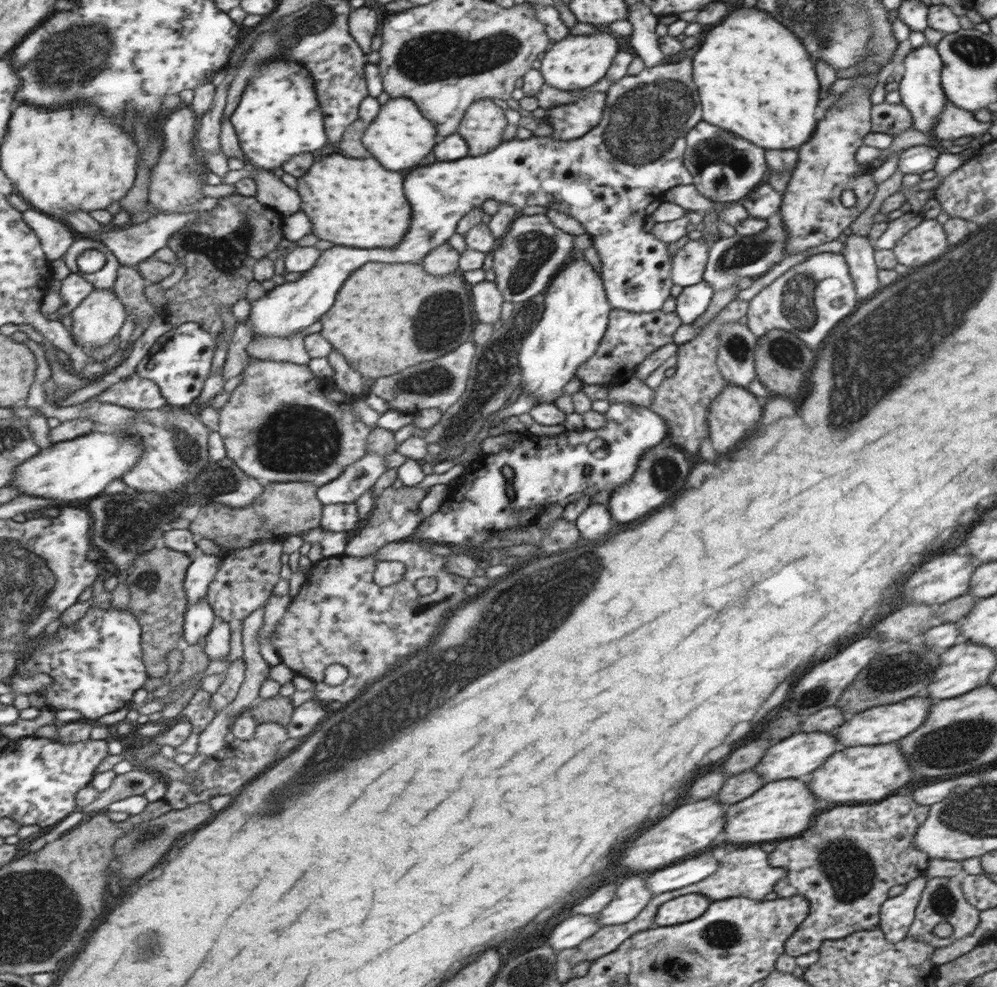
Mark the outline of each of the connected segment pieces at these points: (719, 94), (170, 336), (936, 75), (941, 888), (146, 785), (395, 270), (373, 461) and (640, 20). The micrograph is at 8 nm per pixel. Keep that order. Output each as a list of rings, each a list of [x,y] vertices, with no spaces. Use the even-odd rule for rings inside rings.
[[[742,6],[731,10],[721,24],[715,24],[700,44],[692,56],[692,80],[696,88],[701,88],[704,122],[719,126],[765,150],[797,148],[811,138],[816,130],[813,114],[819,98],[819,84],[807,52],[787,28],[777,24],[767,13]]]
[[[196,321],[174,326],[162,335],[136,367],[139,378],[151,380],[161,388],[169,404],[184,407],[200,398],[213,368],[217,340]]]
[[[924,45],[920,48],[910,49],[904,56],[903,75],[898,83],[900,103],[910,113],[913,128],[933,140],[932,146],[938,150],[941,148],[941,139],[933,135],[933,123],[941,115],[948,100],[940,85],[941,61],[936,49],[932,46]]]
[[[943,877],[931,878],[927,880],[927,886],[924,888],[923,896],[920,899],[919,906],[916,907],[912,927],[909,928],[907,938],[925,941],[926,944],[935,948],[946,948],[954,944],[957,940],[968,936],[972,931],[976,931],[977,924],[980,922],[980,910],[973,908],[961,889],[961,878]],[[947,922],[953,929],[953,933],[948,938],[937,938],[931,936],[931,931],[935,924]]]
[[[135,769],[127,774],[119,774],[107,790],[99,792],[99,798],[95,799],[89,806],[81,808],[82,812],[95,811],[102,814],[102,811],[109,804],[113,804],[117,800],[125,800],[129,796],[145,794],[153,786],[155,786],[155,778],[149,772]]]
[[[405,263],[405,264],[365,264],[365,268],[357,268],[357,272],[353,272],[353,276],[349,276],[349,280],[345,282],[345,288],[341,288],[341,296],[337,296],[337,304],[333,306],[333,310],[329,311],[327,315],[321,319],[321,325],[323,328],[321,333],[323,336],[337,348],[345,354],[345,358],[349,360],[349,366],[353,370],[356,370],[362,378],[381,378],[385,376],[391,376],[403,368],[409,368],[409,366],[415,366],[419,362],[429,362],[433,358],[439,358],[466,341],[473,340],[473,331],[475,322],[472,288],[468,280],[458,271],[449,274],[443,274],[443,276],[429,276],[423,272],[423,268],[419,264]]]
[[[366,453],[366,456],[356,463],[349,464],[344,475],[339,476],[332,483],[323,485],[318,490],[318,497],[324,506],[327,504],[343,504],[355,502],[374,482],[388,469],[385,456]]]
[[[637,2],[633,7],[627,7],[625,20],[633,28],[632,34],[629,35],[629,46],[643,61],[644,68],[665,62],[664,55],[660,52],[657,34],[655,34],[657,18],[652,16],[641,2]]]

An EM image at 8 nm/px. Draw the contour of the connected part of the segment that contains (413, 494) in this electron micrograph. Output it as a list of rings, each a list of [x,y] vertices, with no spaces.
[[[391,486],[385,488],[379,496],[373,499],[373,507],[366,516],[365,526],[361,532],[349,540],[345,555],[353,556],[353,558],[367,558],[367,556],[373,556],[384,544],[413,539],[417,527],[423,521],[419,508],[427,489],[405,486],[400,489],[393,489]]]

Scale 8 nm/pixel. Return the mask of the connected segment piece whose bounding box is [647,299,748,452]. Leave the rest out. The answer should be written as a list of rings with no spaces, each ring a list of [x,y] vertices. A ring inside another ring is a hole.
[[[733,299],[725,305],[711,320],[711,323],[697,333],[689,341],[678,345],[676,350],[675,373],[671,377],[665,377],[653,391],[653,402],[648,404],[648,408],[659,413],[668,425],[669,442],[678,444],[686,452],[697,452],[701,442],[707,438],[707,423],[709,404],[727,386],[727,381],[721,377],[715,360],[717,358],[717,348],[719,348],[719,326],[721,324],[733,324],[741,316],[746,314],[748,302],[745,300]]]

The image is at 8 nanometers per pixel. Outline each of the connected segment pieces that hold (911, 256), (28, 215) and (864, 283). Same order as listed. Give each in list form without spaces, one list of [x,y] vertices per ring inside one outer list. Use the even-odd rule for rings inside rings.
[[[923,217],[920,223],[901,236],[892,249],[899,264],[917,268],[944,256],[948,240],[945,240],[941,224]]]
[[[35,208],[24,211],[25,222],[40,236],[48,260],[63,260],[80,235],[63,220]]]
[[[849,234],[843,240],[844,250],[841,253],[848,263],[848,271],[852,280],[856,283],[857,296],[862,301],[876,294],[879,286],[877,279],[877,265],[873,260],[874,250],[867,237]]]

